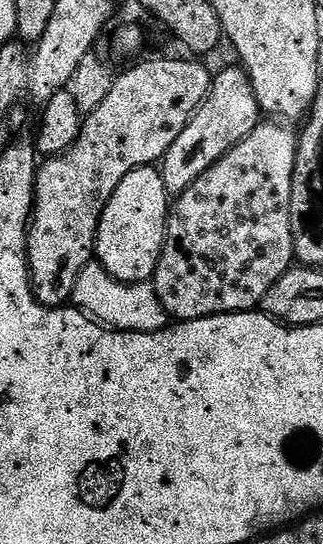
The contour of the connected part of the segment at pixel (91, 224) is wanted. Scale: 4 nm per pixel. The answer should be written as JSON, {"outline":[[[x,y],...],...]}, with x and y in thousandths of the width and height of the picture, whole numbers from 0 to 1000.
{"outline":[[[471,107],[461,114],[433,114],[424,121],[402,123],[387,136],[362,134],[341,169],[328,175],[328,184],[316,184],[316,191],[303,191],[303,199],[291,199],[291,206],[279,206],[257,219],[248,248],[235,263],[201,283],[167,283],[139,289],[121,300],[111,316],[111,373],[99,379],[99,399],[87,410],[87,506],[99,509],[99,537],[111,551],[130,561],[192,563],[220,550],[229,537],[229,522],[241,515],[254,493],[266,493],[272,483],[288,480],[297,463],[297,428],[303,426],[310,399],[328,382],[328,375],[341,375],[341,360],[353,360],[353,346],[365,346],[365,338],[378,338],[378,331],[402,316],[415,316],[443,305],[492,300],[526,272],[526,265],[539,265],[539,257],[551,257],[563,235],[576,235],[576,228],[594,219],[598,210],[632,189],[644,164],[656,158],[659,131],[653,127],[644,131],[619,116],[628,112],[570,107]]]}

